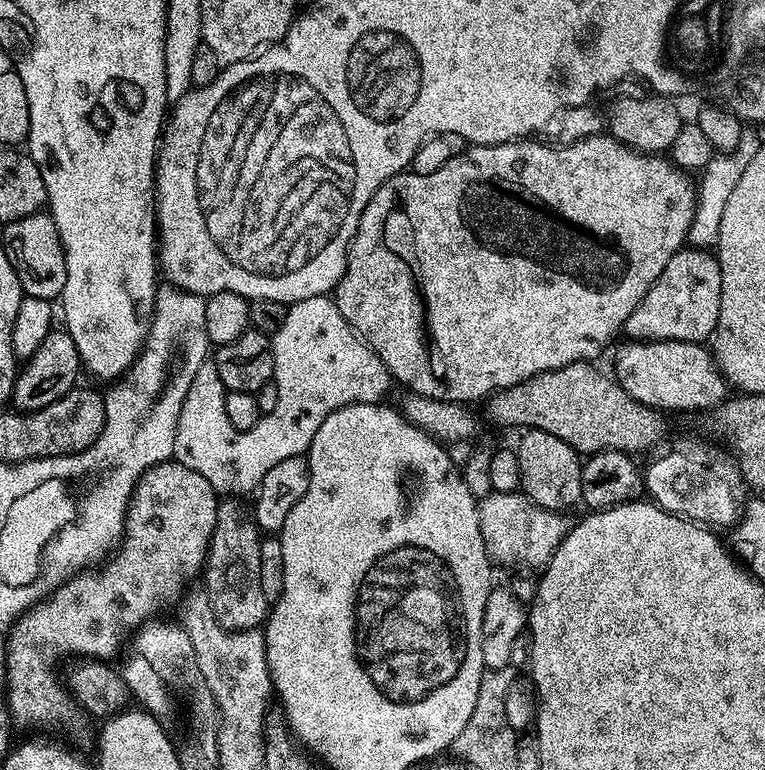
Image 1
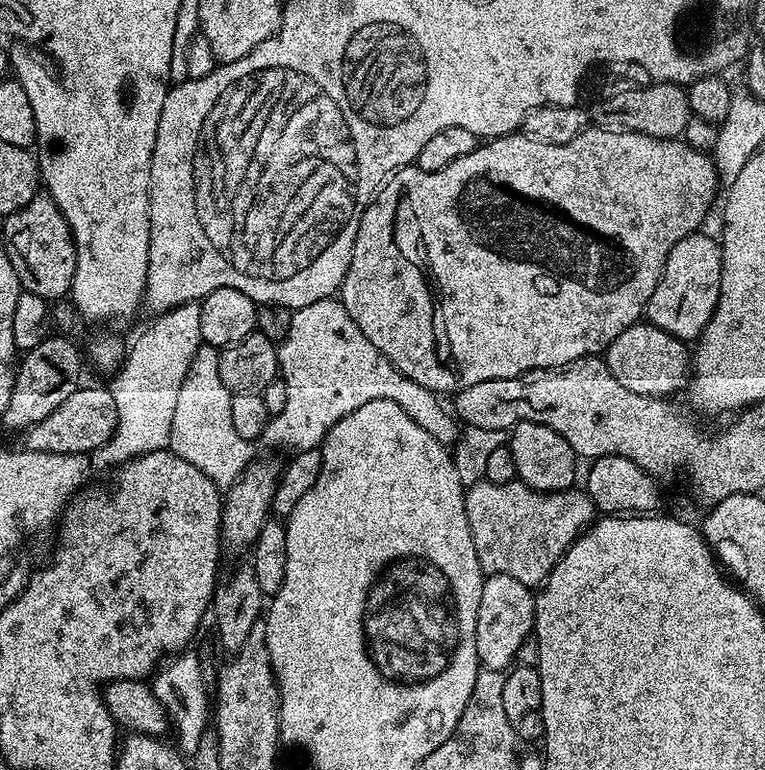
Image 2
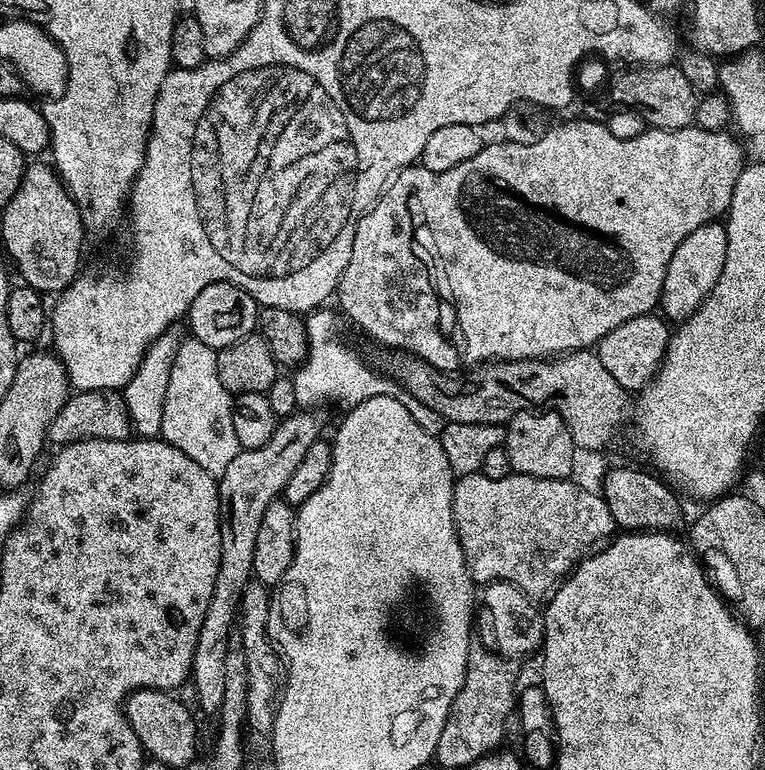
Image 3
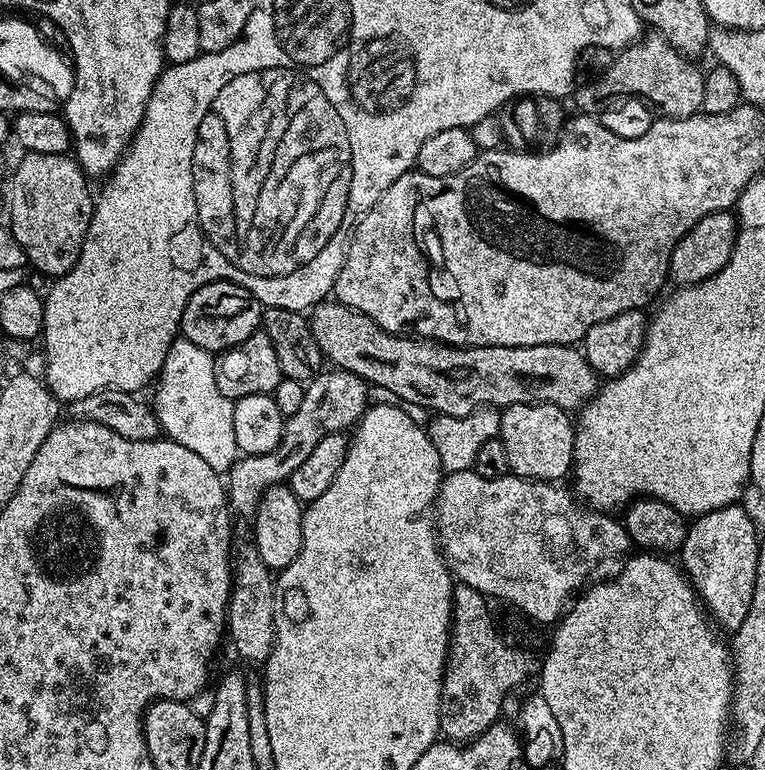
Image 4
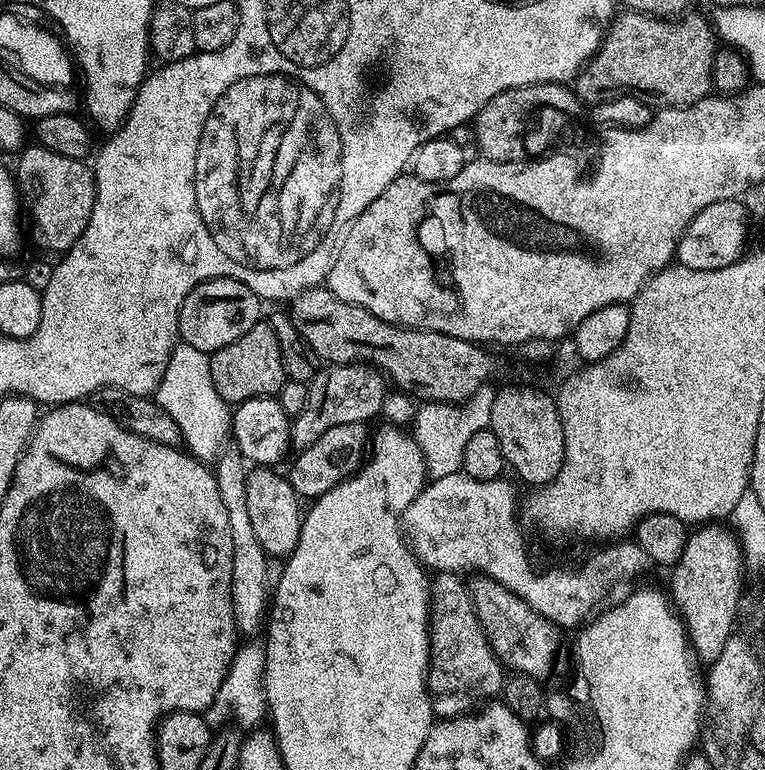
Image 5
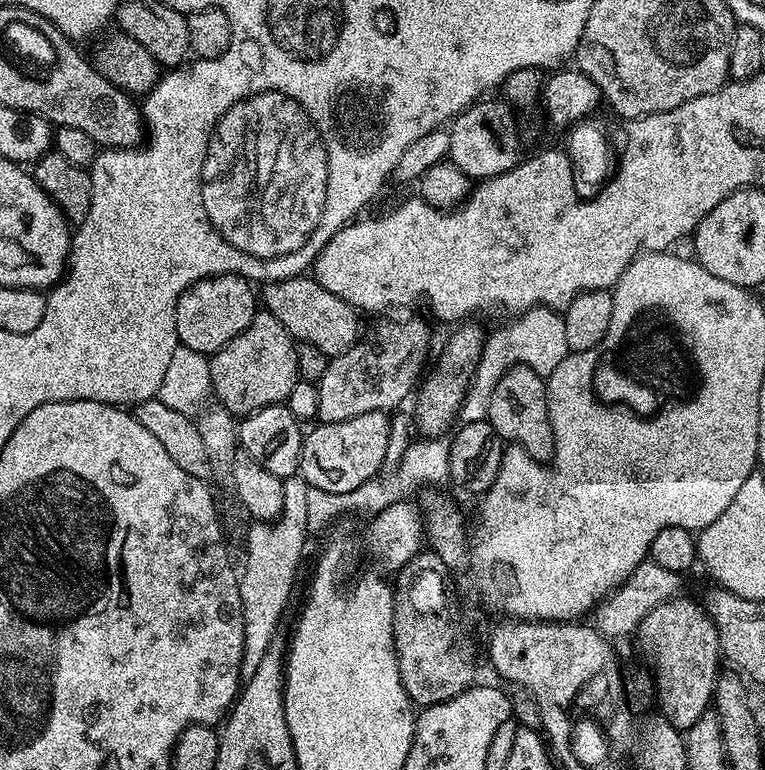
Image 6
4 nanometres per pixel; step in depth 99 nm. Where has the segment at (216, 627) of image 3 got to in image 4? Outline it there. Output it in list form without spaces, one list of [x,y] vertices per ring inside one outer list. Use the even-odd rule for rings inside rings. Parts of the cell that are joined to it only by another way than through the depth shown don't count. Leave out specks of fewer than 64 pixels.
[[[321,371],[319,376],[307,381],[302,407],[293,416],[285,419],[282,438],[278,442],[278,446],[274,450],[270,450],[270,454],[241,455],[236,463],[228,469],[226,473],[228,506],[237,517],[255,517],[260,495],[266,489],[287,482],[294,474],[294,470],[298,470],[298,466],[302,466],[306,454],[310,454],[310,450],[314,450],[314,446],[318,446],[318,442],[322,442],[322,438],[335,432],[351,429],[357,420],[364,417],[364,412],[370,407],[369,385],[353,372],[328,371]]]

